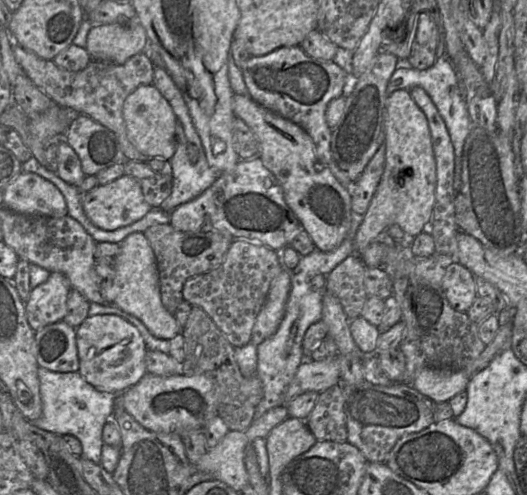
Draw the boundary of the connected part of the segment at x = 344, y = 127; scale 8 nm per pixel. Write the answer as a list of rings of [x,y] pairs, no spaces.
[[[378,53],[369,68],[357,78],[352,92],[332,99],[326,108],[325,119],[332,129],[330,148],[333,160],[355,182],[379,146],[384,143],[385,102],[387,85],[396,70],[398,58],[390,53]]]

